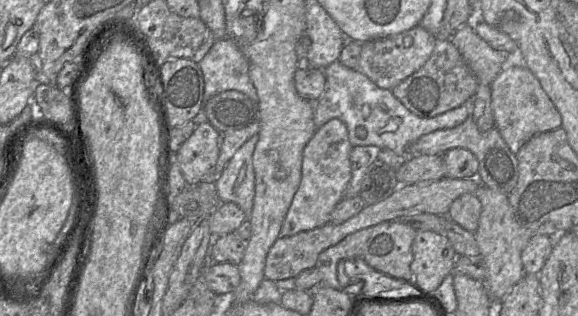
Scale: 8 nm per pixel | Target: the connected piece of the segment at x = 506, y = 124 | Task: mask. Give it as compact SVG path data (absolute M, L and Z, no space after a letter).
M507 64L491 84L494 125L516 155L525 142L536 134L561 127L562 117L538 79L522 64Z

